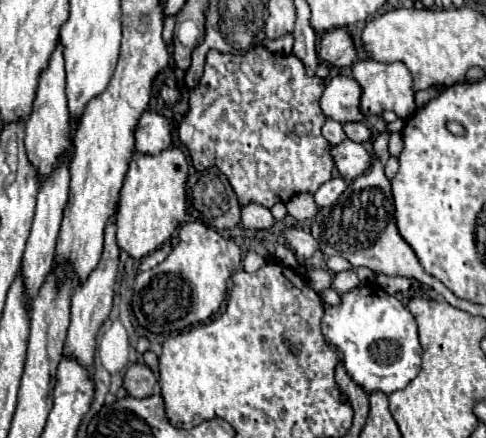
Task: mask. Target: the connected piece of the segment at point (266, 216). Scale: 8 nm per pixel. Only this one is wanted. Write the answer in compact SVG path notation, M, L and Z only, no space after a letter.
M250 203L250 205L242 207L242 223L248 229L270 229L274 225L274 217L272 217L270 209L266 209L258 203Z

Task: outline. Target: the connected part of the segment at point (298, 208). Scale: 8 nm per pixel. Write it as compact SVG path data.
M300 193L300 195L294 195L288 203L288 213L294 217L294 219L314 219L314 215L318 213L318 205L314 203L312 195L308 193Z

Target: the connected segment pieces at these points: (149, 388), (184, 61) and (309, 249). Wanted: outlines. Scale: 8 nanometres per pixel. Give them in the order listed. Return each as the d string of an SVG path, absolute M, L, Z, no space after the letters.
M144 363L130 365L128 371L126 371L126 375L124 375L124 387L128 389L128 393L132 397L138 397L138 399L150 397L154 393L156 385L158 385L156 375Z
M174 41L174 61L176 61L178 69L188 71L188 67L190 67L190 55L192 55L192 47L184 47L182 43Z
M290 227L284 233L288 246L295 251L297 257L304 260L309 259L319 250L319 244L314 241L314 237L298 227Z

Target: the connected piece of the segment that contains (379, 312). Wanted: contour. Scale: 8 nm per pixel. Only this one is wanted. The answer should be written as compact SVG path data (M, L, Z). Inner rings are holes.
M360 285L342 295L342 305L326 307L322 319L322 333L344 359L348 375L368 393L394 393L404 389L420 371L422 347L418 343L418 329L412 313L380 285Z

